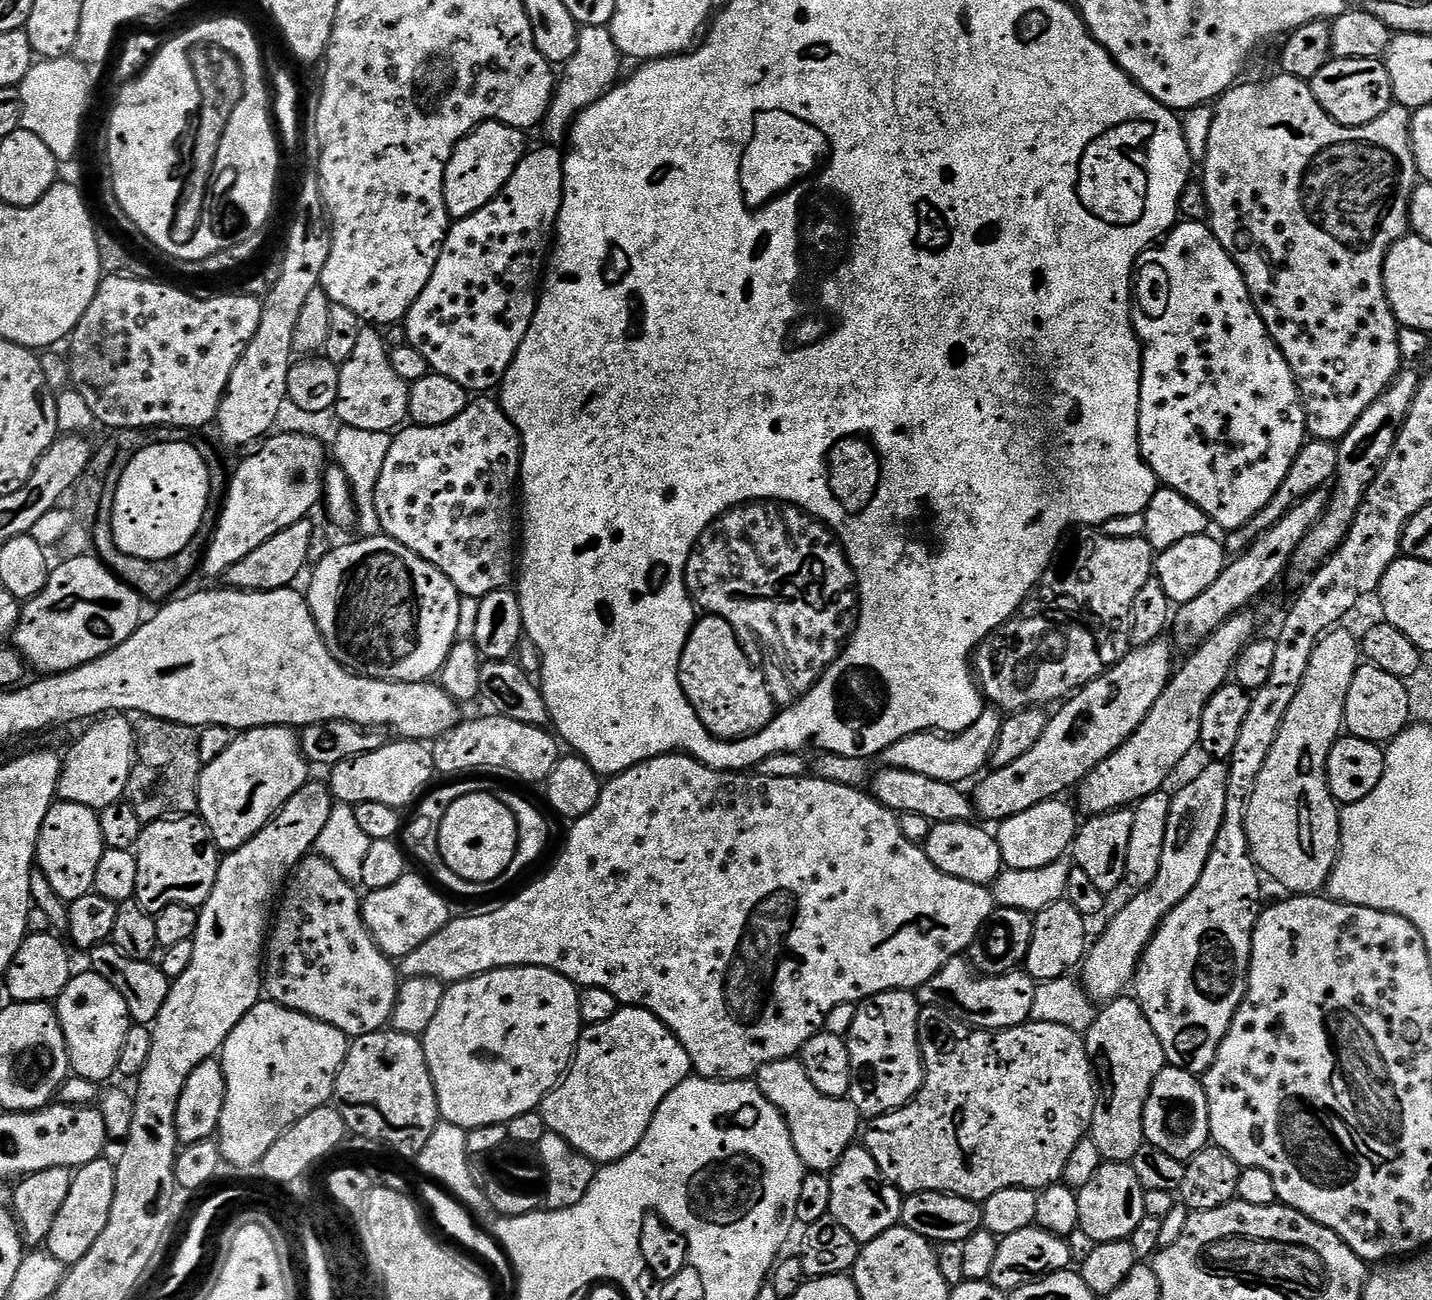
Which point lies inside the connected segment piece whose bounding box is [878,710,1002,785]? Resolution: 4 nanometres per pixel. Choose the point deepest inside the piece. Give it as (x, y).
(953, 758)

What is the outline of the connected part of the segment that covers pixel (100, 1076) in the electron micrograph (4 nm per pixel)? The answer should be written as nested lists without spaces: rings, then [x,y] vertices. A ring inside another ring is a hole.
[[[85,970],[81,976],[80,973],[73,975],[54,1007],[66,1038],[71,1071],[97,1082],[114,1076],[118,1054],[122,1054],[122,1042],[126,1042],[130,1027],[128,1007],[122,994],[118,994],[118,990],[114,990],[114,986],[110,986],[110,982],[106,982],[106,978],[97,972]]]

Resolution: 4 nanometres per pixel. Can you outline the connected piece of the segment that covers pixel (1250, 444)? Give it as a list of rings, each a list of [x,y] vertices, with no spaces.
[[[1196,220],[1177,223],[1167,236],[1163,237],[1155,246],[1147,248],[1139,258],[1138,267],[1134,273],[1134,311],[1132,322],[1136,330],[1136,337],[1142,345],[1142,363],[1140,365],[1140,417],[1138,430],[1140,431],[1140,453],[1157,481],[1165,488],[1178,490],[1194,506],[1198,506],[1208,515],[1209,521],[1225,533],[1238,530],[1246,526],[1261,512],[1278,494],[1282,482],[1290,474],[1290,466],[1303,450],[1308,436],[1308,415],[1304,412],[1304,397],[1300,394],[1300,386],[1296,383],[1296,375],[1290,370],[1290,362],[1282,354],[1282,350],[1270,338],[1262,318],[1252,301],[1250,290],[1238,270],[1238,266],[1230,258],[1230,254],[1218,242],[1207,223],[1199,224]]]

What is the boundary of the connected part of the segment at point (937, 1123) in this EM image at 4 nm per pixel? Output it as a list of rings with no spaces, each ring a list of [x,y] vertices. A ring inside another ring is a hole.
[[[921,1007],[924,1085],[905,1108],[875,1117],[872,1125],[863,1129],[863,1147],[878,1162],[878,1170],[902,1194],[949,1192],[977,1202],[990,1199],[998,1190],[1039,1190],[1061,1183],[1074,1146],[1089,1135],[1098,1103],[1098,1080],[1084,1036],[1064,1025],[1042,1021],[1003,1030],[977,1030],[948,1016],[947,1011]]]

